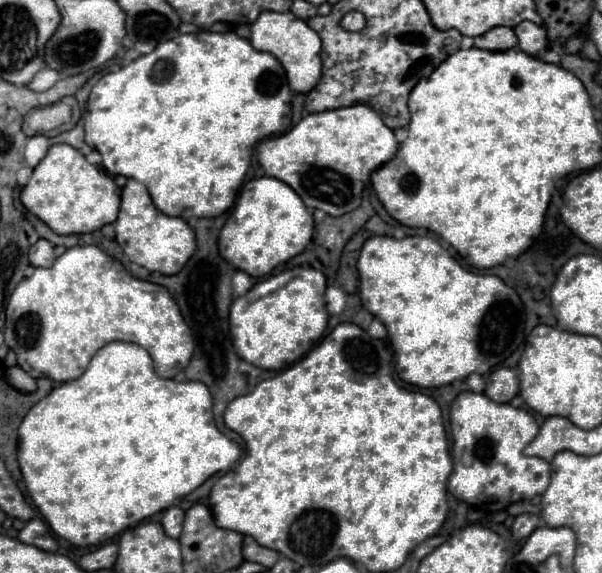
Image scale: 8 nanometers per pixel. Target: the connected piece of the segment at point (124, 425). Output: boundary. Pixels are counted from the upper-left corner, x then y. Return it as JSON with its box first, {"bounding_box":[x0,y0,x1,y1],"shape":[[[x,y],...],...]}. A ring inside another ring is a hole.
{"bounding_box":[17,342,241,546],"shape":[[[109,342],[91,358],[87,370],[77,380],[71,380],[71,382],[65,382],[65,384],[57,386],[49,396],[39,400],[27,412],[27,416],[23,418],[23,422],[19,426],[17,458],[19,458],[19,468],[23,472],[25,488],[31,496],[31,500],[35,502],[35,506],[39,508],[39,512],[45,516],[51,530],[57,536],[69,540],[75,546],[99,546],[99,544],[105,544],[105,542],[113,540],[123,530],[139,524],[141,520],[169,508],[177,498],[181,498],[181,496],[193,492],[195,488],[199,488],[215,472],[229,470],[241,458],[241,448],[239,448],[237,442],[229,440],[225,434],[221,434],[217,430],[217,426],[213,422],[211,392],[207,390],[207,386],[203,382],[197,382],[197,380],[185,380],[185,382],[165,380],[165,378],[155,374],[153,360],[151,360],[151,356],[147,354],[145,348],[141,348],[137,344],[131,344],[131,342]]]}

